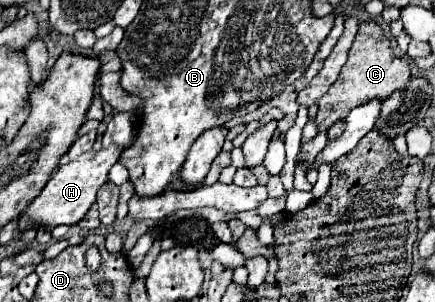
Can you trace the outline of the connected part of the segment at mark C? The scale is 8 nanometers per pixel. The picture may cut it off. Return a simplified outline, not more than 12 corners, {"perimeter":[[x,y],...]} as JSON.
{"perimeter":[[376,20],[360,22],[348,62],[318,102],[328,132],[352,108],[410,80]]}

